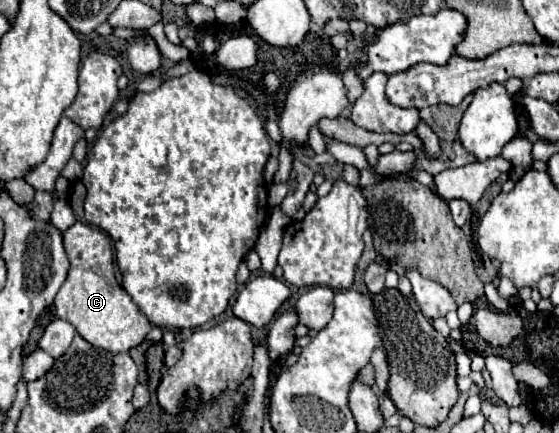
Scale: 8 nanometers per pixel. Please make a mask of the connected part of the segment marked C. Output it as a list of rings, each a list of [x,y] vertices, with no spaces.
[[[76,221],[62,233],[62,239],[70,259],[70,271],[54,299],[56,317],[72,323],[78,335],[82,335],[90,345],[106,349],[108,353],[128,353],[132,347],[138,347],[152,329],[152,323],[138,309],[132,297],[116,283],[108,237],[98,227]]]

